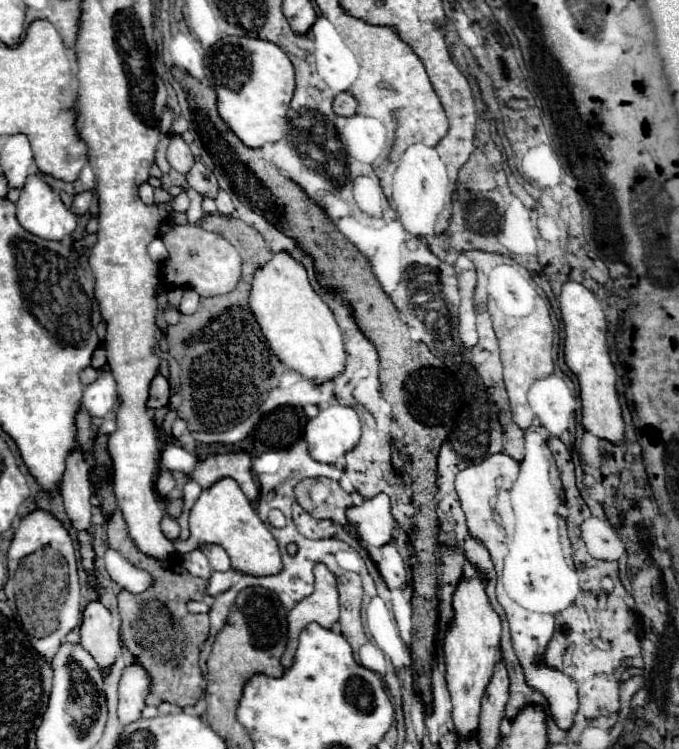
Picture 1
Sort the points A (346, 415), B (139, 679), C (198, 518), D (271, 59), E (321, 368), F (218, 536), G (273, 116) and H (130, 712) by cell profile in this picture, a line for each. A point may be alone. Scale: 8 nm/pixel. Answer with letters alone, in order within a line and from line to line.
A
B H
C F
D G
E

